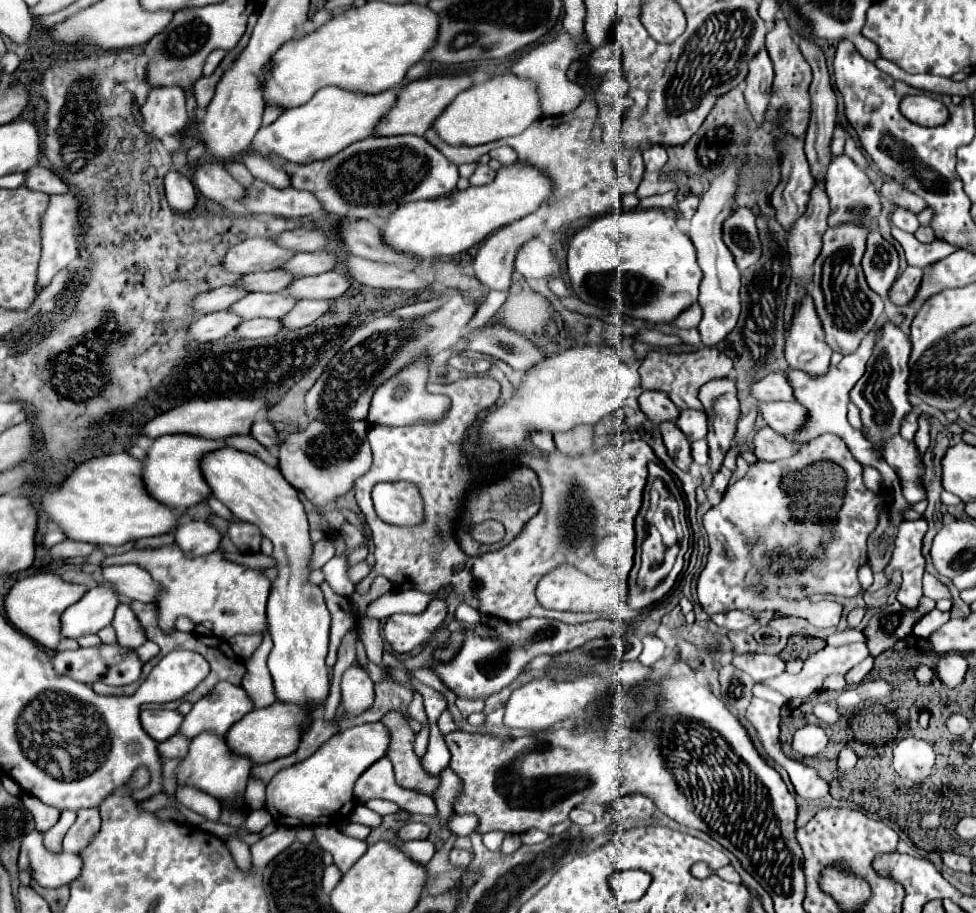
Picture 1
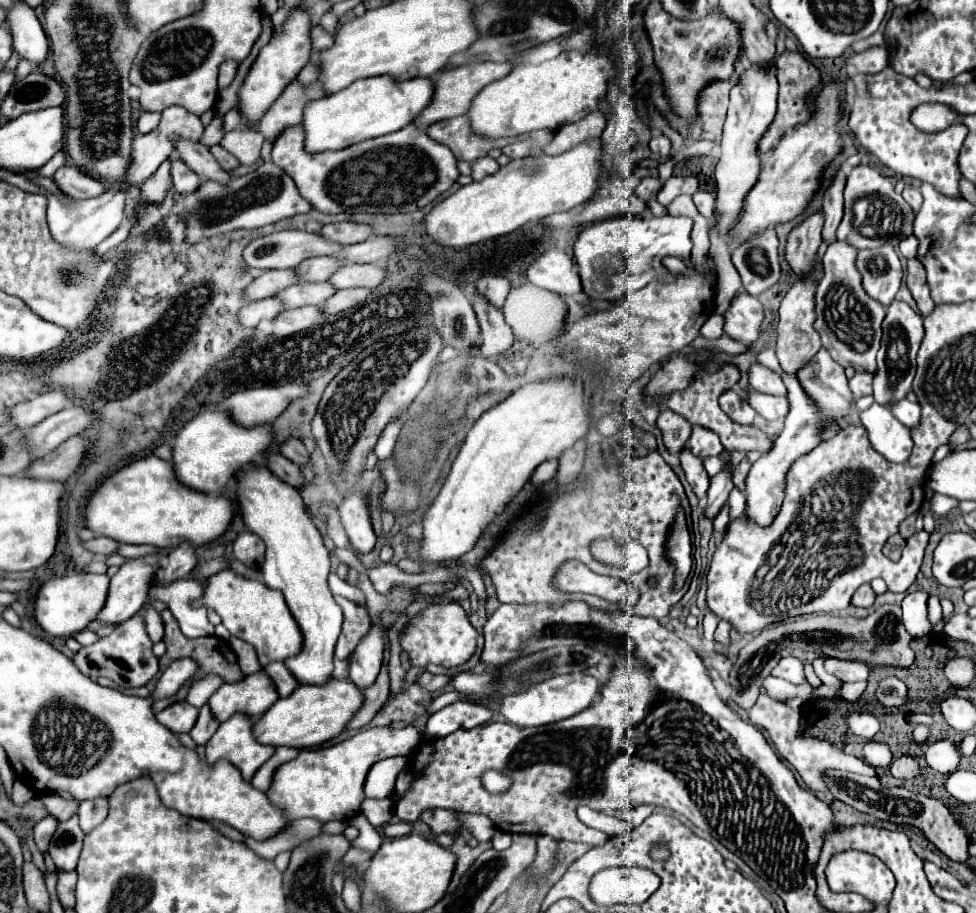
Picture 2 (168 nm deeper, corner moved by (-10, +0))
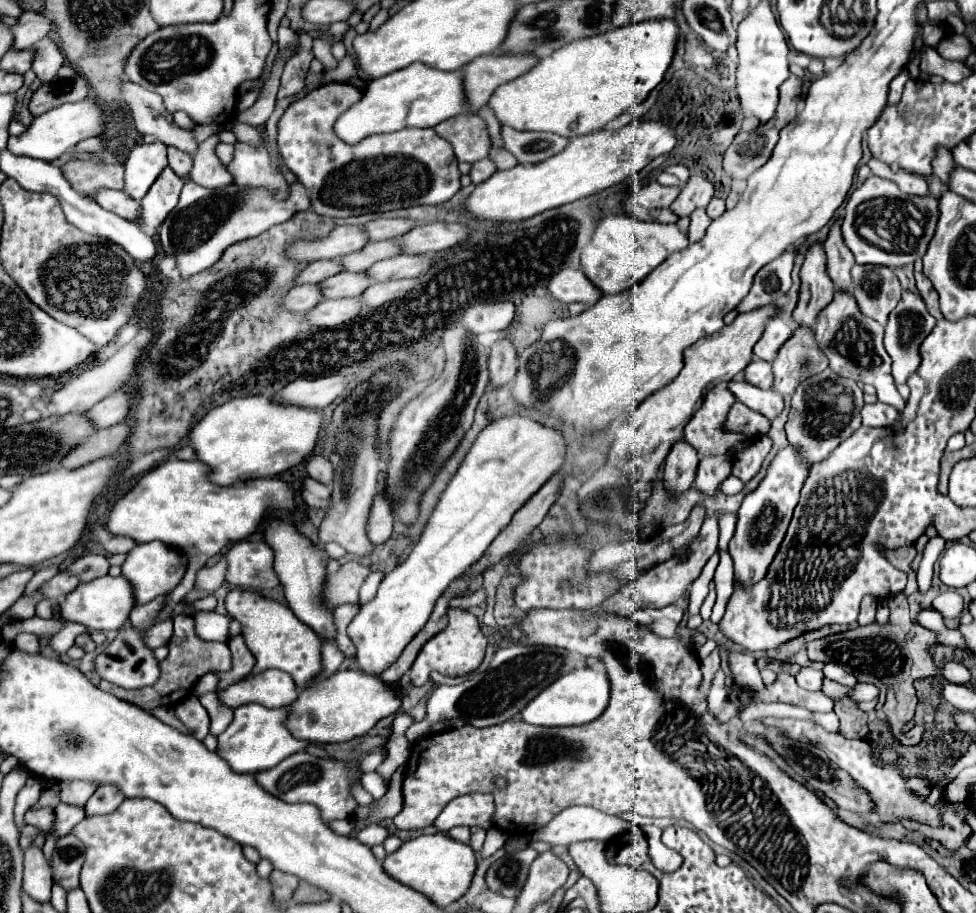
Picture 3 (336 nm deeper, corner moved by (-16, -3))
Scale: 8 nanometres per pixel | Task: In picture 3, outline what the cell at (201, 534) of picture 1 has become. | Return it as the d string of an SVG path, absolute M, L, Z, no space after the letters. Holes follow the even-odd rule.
M136 628L120 630L116 640L104 652L100 652L96 658L98 676L108 682L114 682L122 688L144 688L144 686L154 684L158 680L158 660L154 658L152 650L144 646L142 634L144 634L144 630L136 630Z

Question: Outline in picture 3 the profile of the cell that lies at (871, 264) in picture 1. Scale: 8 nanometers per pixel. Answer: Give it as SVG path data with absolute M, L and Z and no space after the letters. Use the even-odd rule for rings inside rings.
M856 264L852 268L852 282L860 312L886 326L888 314L896 308L902 294L902 286L894 276L894 270Z

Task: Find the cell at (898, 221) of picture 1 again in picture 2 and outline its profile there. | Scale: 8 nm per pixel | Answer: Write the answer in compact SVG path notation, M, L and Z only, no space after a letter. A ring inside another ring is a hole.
M906 185L902 197L914 209L914 213L918 213L918 209L922 207L922 195L920 195L920 191L916 187L912 187L912 185Z

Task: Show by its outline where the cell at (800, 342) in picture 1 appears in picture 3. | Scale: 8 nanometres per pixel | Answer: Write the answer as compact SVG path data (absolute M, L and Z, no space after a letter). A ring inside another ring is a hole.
M826 368L796 388L792 396L792 410L786 422L788 442L796 448L800 460L804 460L810 468L826 460L842 440L860 428L862 406L864 398L858 384L854 380L836 376L830 368Z

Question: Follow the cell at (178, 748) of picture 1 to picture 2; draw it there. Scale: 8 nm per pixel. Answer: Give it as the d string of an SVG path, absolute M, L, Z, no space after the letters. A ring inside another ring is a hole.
M204 705L204 707L200 709L200 717L198 717L194 729L190 731L190 737L194 739L196 745L206 745L206 741L208 741L208 739L212 737L212 733L214 733L214 729L218 729L218 723L214 721L214 717L212 717L212 713L210 713L210 707Z

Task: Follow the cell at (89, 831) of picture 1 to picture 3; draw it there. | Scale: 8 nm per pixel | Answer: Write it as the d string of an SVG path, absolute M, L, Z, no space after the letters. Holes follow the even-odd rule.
M102 784L90 796L90 800L86 804L86 814L88 816L108 814L108 812L112 812L112 808L118 808L122 802L124 802L124 794L120 792L120 788L116 784Z

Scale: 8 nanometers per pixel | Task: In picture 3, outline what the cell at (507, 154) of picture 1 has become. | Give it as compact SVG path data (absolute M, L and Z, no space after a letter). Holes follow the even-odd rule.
M502 126L500 130L504 148L512 152L518 162L542 162L568 144L568 138L552 134L552 132L524 132L524 130L514 130L510 126Z

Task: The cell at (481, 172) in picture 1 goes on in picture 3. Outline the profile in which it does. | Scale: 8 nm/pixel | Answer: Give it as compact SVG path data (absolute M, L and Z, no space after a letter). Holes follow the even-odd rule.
M484 158L476 164L472 164L472 170L470 170L470 178L474 184L480 184L484 180L488 180L488 176L492 176L492 172L496 172L496 166L492 164L492 160Z

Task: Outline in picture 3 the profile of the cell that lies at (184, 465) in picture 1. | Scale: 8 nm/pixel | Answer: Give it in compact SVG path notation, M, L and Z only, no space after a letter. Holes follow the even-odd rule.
M254 394L234 398L210 410L190 432L190 442L198 460L212 468L210 480L220 486L230 486L248 478L278 476L302 464L318 442L322 428L322 412L316 408L302 408L284 404L272 396Z

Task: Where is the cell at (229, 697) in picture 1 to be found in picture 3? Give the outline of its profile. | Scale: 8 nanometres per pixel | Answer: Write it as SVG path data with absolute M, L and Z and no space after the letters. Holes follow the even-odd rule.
M264 670L228 686L226 690L220 690L218 696L230 708L238 708L240 704L250 702L268 708L282 708L290 706L298 698L298 690L290 674L282 670Z

